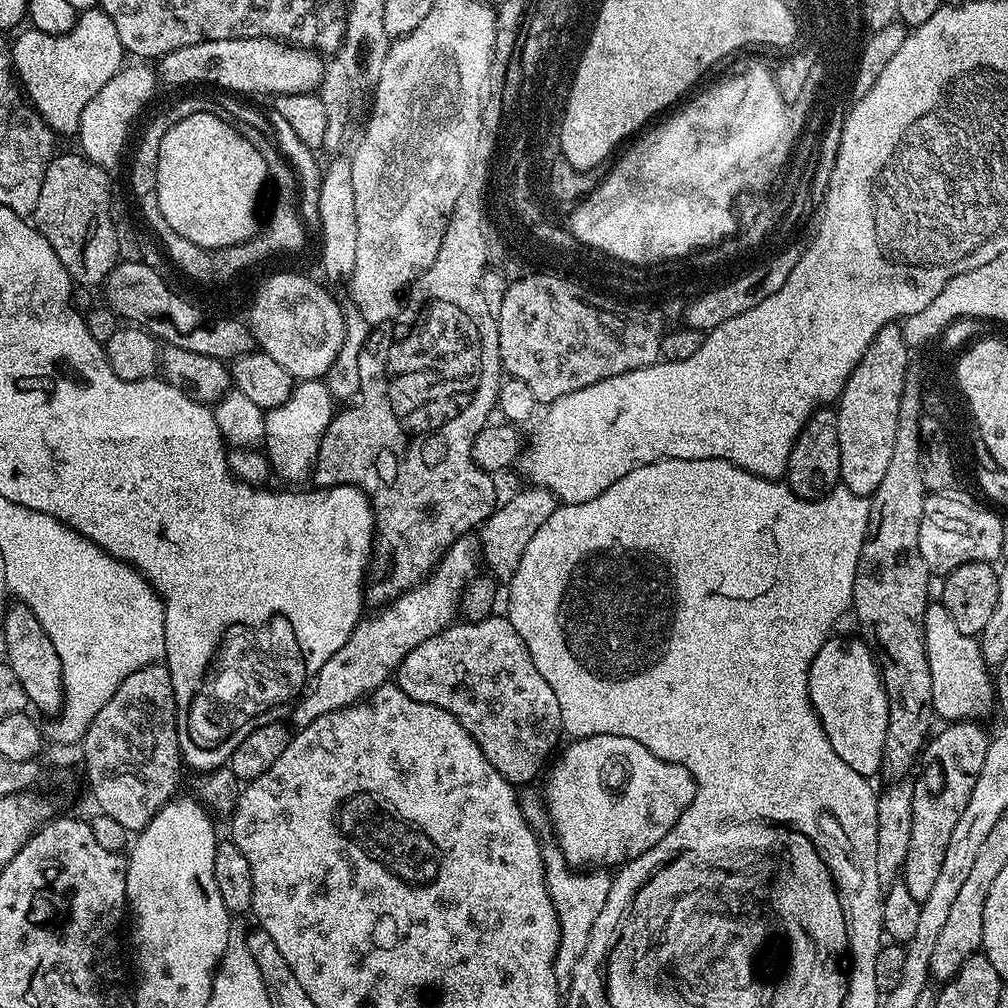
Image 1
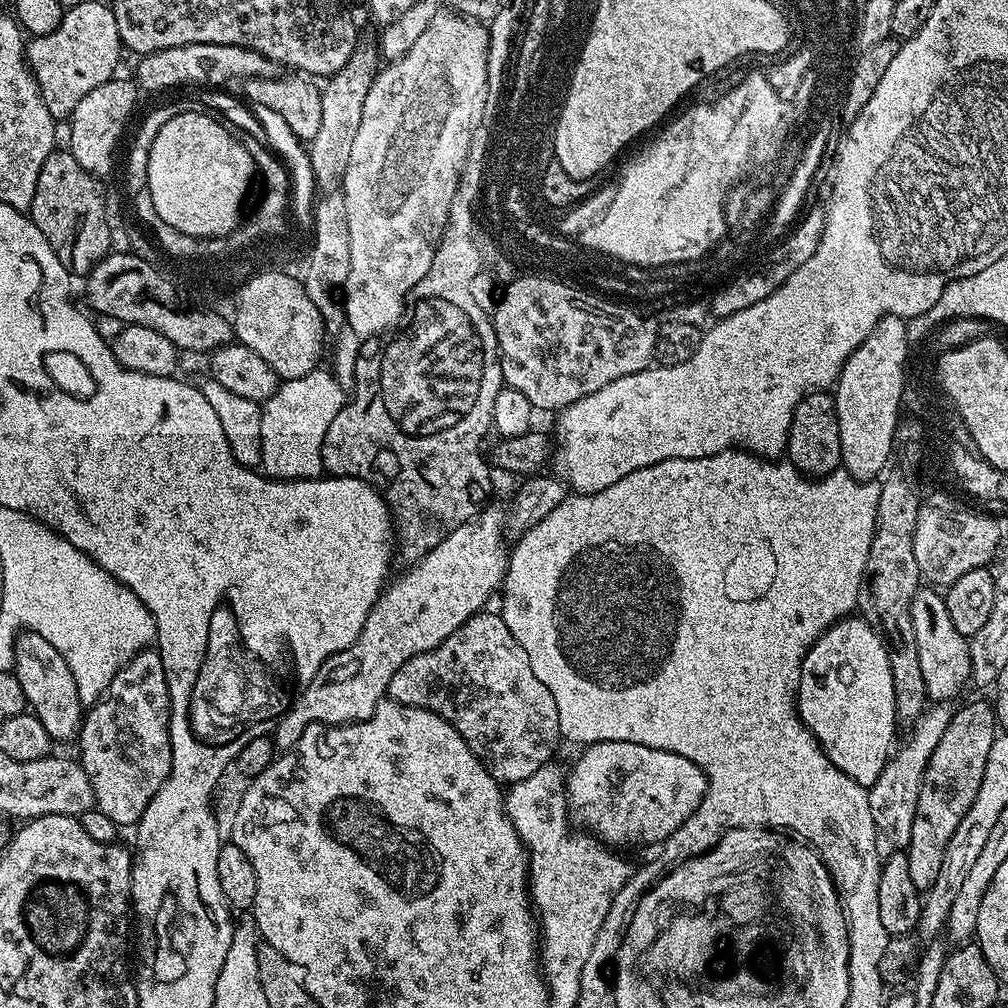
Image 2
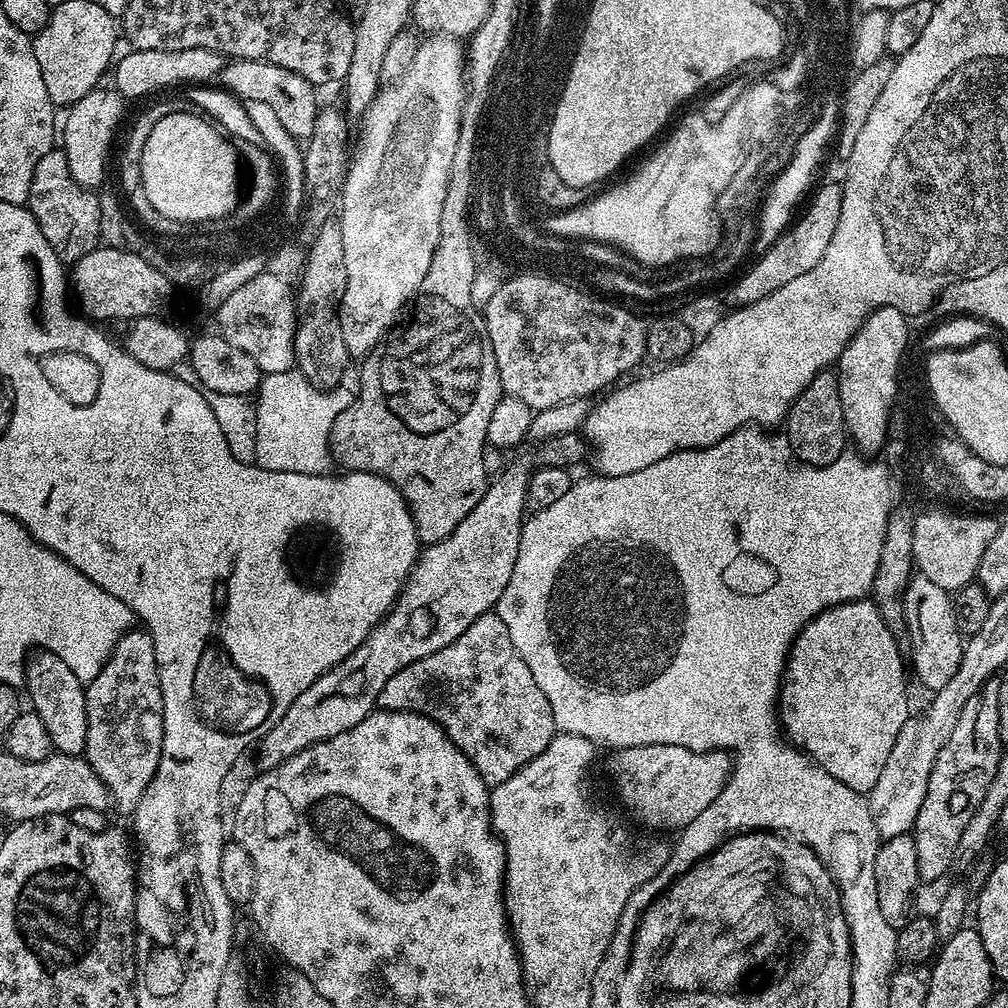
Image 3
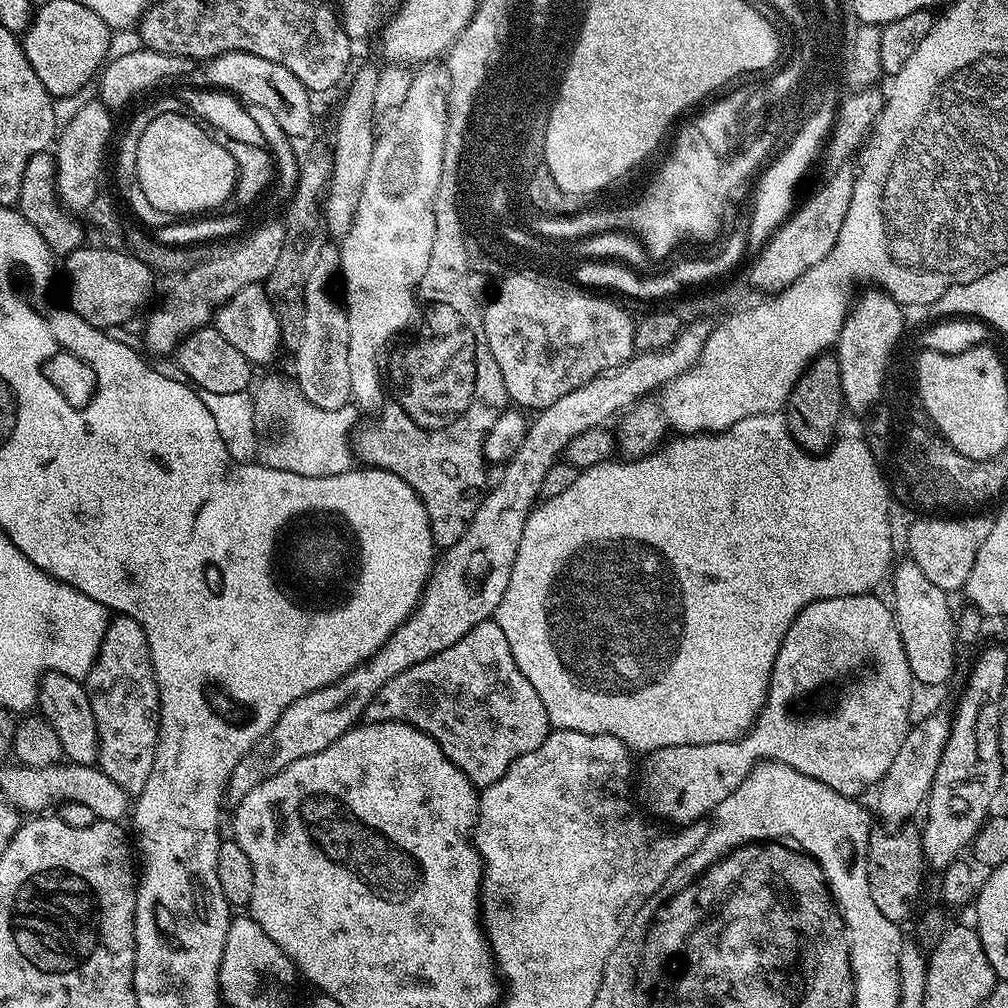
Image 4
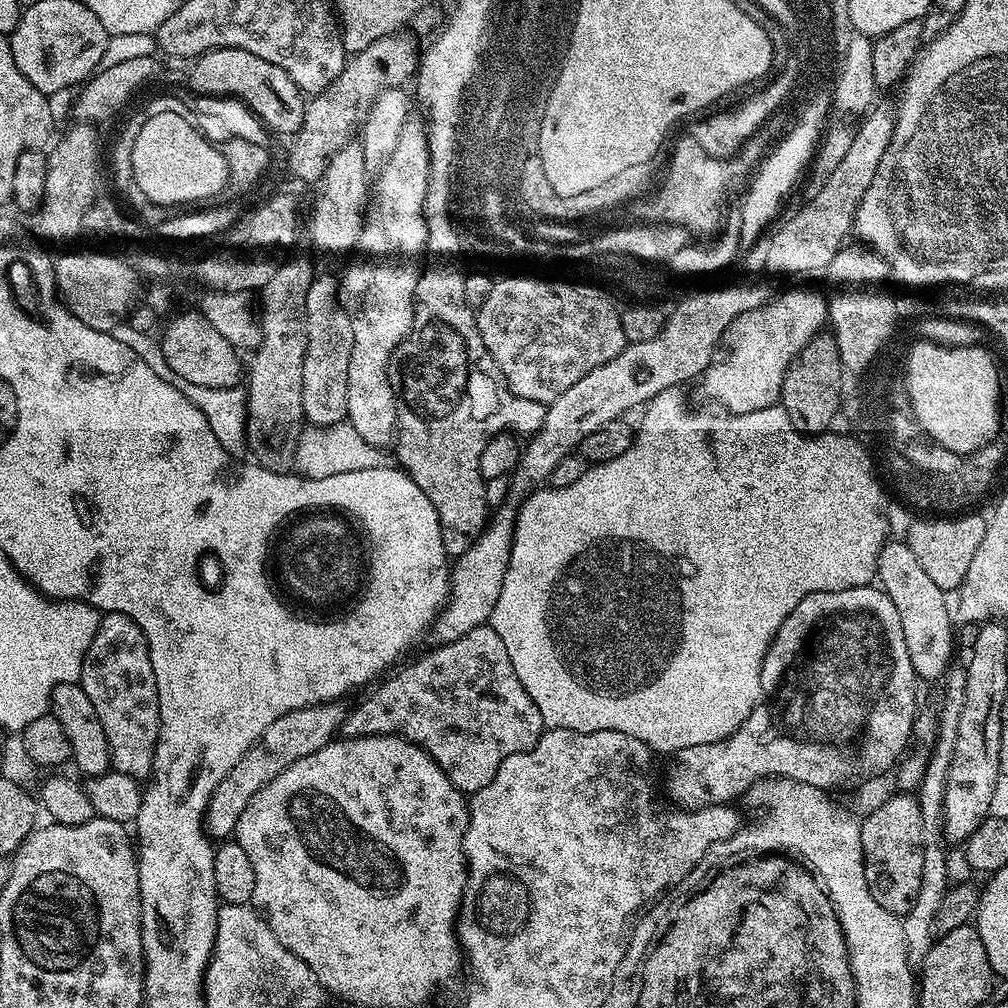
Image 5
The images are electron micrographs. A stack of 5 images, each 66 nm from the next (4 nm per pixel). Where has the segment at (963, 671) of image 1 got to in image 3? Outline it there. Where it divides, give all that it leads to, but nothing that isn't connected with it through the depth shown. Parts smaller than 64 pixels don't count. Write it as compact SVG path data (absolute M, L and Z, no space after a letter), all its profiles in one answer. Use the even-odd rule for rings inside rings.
M916 574L913 575L912 579L908 581L908 588L904 592L904 623L906 625L906 636L912 639L912 662L910 658L910 664L916 667L916 676L921 680L922 683L928 687L928 690L935 690L946 686L946 682L950 682L950 678L954 678L954 670L958 670L958 662L962 658L964 653L965 641L962 639L962 635L959 632L958 626L955 624L955 610L954 610L954 600L949 593L942 591L938 586L934 586L934 582L930 582L930 578Z

